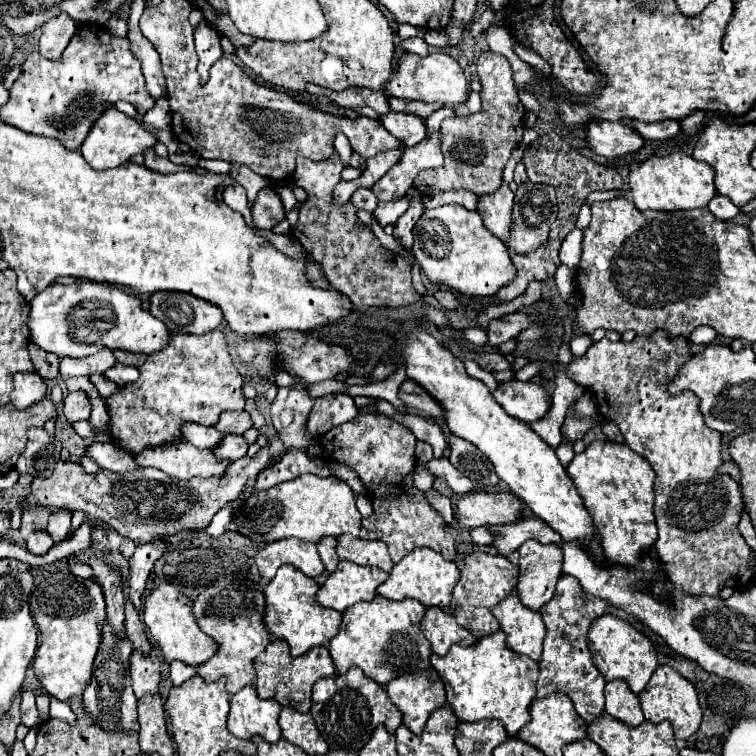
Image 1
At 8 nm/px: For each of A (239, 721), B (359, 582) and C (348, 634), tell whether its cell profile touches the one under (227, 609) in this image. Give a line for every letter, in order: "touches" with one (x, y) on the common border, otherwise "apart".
A: touches (241, 688)
B: apart
C: apart

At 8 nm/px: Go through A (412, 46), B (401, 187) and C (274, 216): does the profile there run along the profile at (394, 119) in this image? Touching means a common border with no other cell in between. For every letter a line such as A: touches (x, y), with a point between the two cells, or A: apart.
A: apart
B: touches (416, 143)
C: apart

